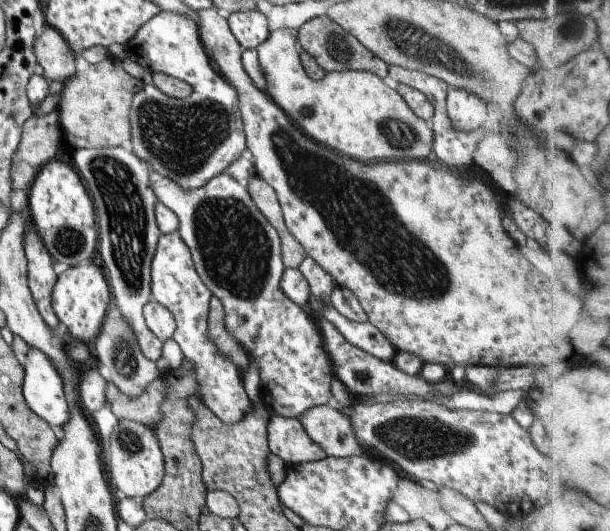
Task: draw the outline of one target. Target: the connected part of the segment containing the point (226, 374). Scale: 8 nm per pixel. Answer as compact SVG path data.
M178 231L162 234L151 263L152 298L173 315L175 332L173 340L195 369L195 379L201 391L201 400L225 423L239 423L251 409L250 400L243 385L244 375L237 365L225 357L217 345L209 339L209 307L212 294L194 269L189 247L181 240Z

